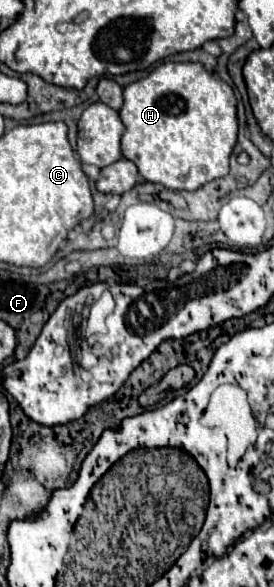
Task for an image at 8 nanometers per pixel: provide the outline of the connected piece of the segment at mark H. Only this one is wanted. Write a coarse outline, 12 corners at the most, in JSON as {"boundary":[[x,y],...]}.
{"boundary":[[202,63],[124,87],[122,155],[172,191],[230,171],[236,97]]}

